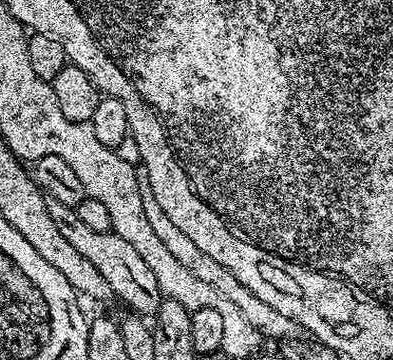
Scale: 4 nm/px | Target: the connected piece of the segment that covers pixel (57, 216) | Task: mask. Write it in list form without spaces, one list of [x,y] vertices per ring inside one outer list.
[[[47,198],[46,204],[48,213],[52,213],[52,221],[56,221],[56,226],[60,229],[60,234],[68,237],[70,244],[76,248],[76,253],[80,253],[84,261],[92,261],[92,265],[100,269],[104,281],[112,285],[115,300],[123,299],[130,306],[127,308],[131,312],[143,317],[154,317],[164,296],[160,285],[156,285],[156,277],[152,274],[152,269],[148,269],[148,264],[140,258],[140,253],[136,253],[136,249],[132,249],[132,245],[128,245],[124,237],[114,234],[113,230],[100,233],[97,229],[88,229],[88,225],[80,221],[75,208],[60,205],[60,201],[51,198]]]

